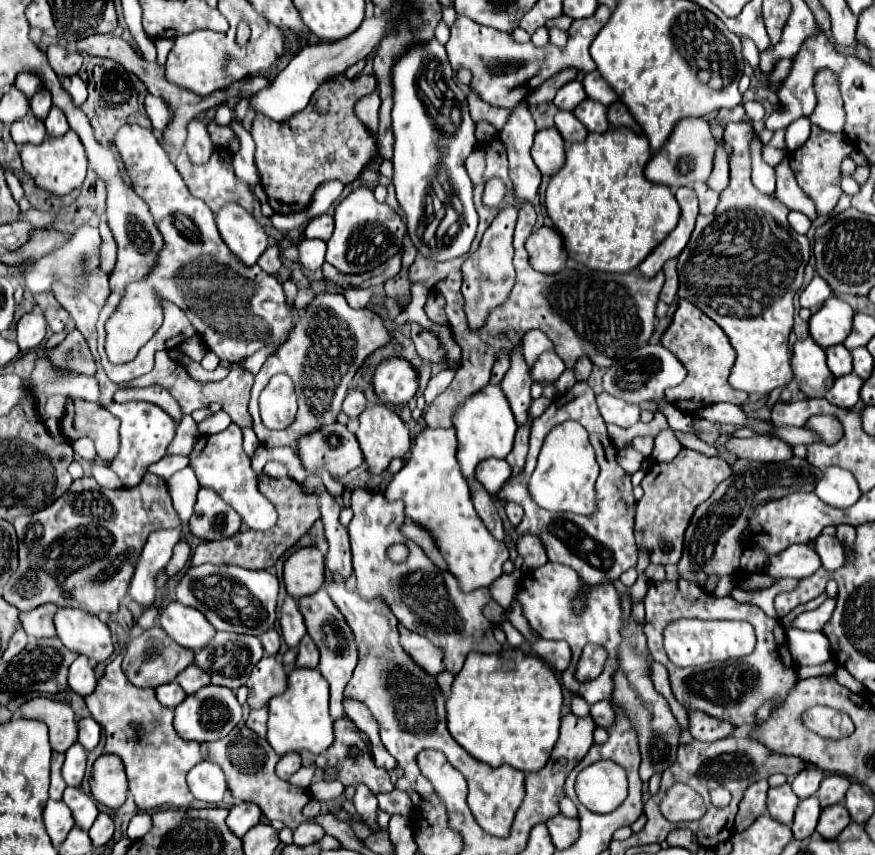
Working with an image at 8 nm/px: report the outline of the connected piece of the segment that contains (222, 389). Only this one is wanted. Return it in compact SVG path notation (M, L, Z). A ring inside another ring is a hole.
M161 350L155 354L155 368L149 372L149 376L143 380L133 380L127 386L159 384L165 390L169 390L169 394L179 402L179 406L209 406L209 404L217 402L233 418L233 422L237 426L251 426L251 416L247 412L247 402L249 402L247 392L251 392L251 382L253 382L253 374L243 370L239 364L233 364L231 374L221 382L197 382L187 374L187 370L181 364L177 364L175 360L169 358L167 350Z

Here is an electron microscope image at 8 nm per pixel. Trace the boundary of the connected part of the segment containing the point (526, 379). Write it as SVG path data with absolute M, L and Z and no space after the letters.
M517 346L517 350L511 352L511 368L505 374L505 378L501 380L501 390L505 392L511 410L515 414L515 420L521 424L529 422L527 410L531 404L531 376L529 376L529 366L523 358L523 348Z

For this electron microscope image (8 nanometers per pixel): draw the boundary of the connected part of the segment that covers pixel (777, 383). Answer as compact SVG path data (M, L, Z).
M747 120L725 124L725 142L733 146L731 182L721 192L717 210L711 216L699 216L693 236L679 256L679 298L689 300L699 310L703 310L711 320L715 320L723 332L729 336L731 346L737 352L735 366L729 376L729 384L735 390L747 394L771 394L777 388L787 386L793 380L789 364L789 332L793 328L793 296L803 284L803 270L809 262L811 248L807 236L797 234L789 228L787 214L789 208L773 196L759 192L751 184L751 158L749 142L753 138L753 128Z

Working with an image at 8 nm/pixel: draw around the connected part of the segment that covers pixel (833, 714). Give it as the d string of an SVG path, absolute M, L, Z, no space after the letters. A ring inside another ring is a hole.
M813 706L809 710L805 710L803 714L803 724L813 730L815 734L823 736L823 738L845 738L853 732L853 722L851 718L841 712L841 710L833 710L829 706Z

